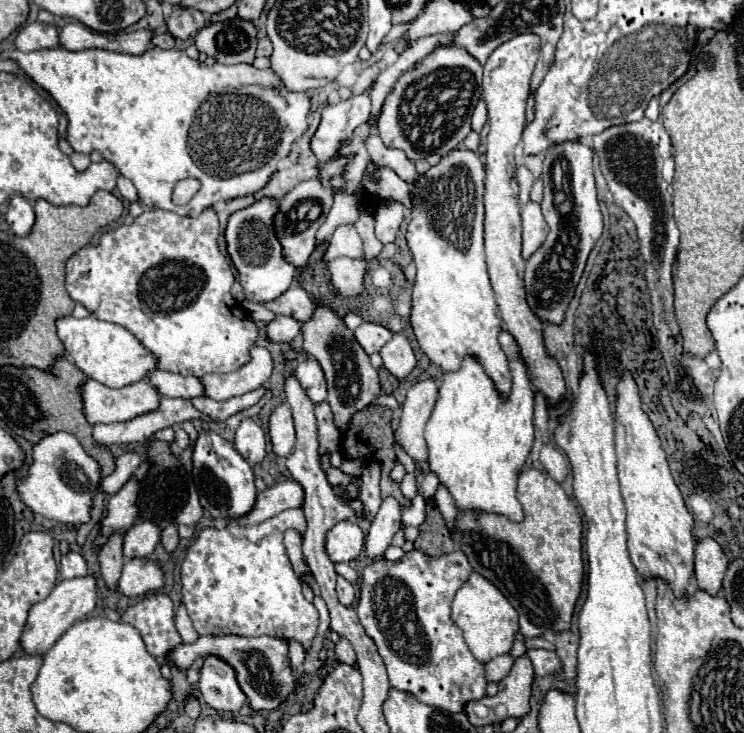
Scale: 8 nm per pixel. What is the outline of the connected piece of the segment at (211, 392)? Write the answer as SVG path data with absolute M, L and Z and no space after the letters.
M254 346L250 348L250 360L228 374L210 374L202 376L204 384L204 396L212 400L228 400L240 394L246 394L254 388L260 388L272 374L272 356L266 348Z

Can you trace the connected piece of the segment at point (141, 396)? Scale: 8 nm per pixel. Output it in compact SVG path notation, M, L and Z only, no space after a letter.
M86 378L84 384L80 386L80 398L82 398L82 404L84 404L84 416L90 424L110 424L110 422L126 422L126 420L132 420L140 414L146 414L146 412L152 412L158 408L160 404L160 394L158 390L146 382L146 380L140 380L140 382L134 382L134 384L128 384L124 388L108 388L92 378Z

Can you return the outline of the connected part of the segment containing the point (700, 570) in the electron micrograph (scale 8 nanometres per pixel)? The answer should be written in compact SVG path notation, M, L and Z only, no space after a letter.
M704 538L696 544L696 578L698 586L710 594L718 594L722 590L722 578L728 566L728 558L722 552L720 544L714 538Z

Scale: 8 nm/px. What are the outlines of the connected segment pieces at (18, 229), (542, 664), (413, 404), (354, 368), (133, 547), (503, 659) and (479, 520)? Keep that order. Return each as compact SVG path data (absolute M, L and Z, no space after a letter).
M14 196L8 204L6 220L16 236L26 236L34 226L34 210L30 202L22 196Z
M532 648L532 650L526 650L526 656L532 660L536 676L546 676L550 672L558 672L560 670L560 660L558 660L556 652L552 652L552 650Z
M426 378L408 390L406 400L402 404L402 416L400 416L400 426L396 430L396 440L404 446L404 450L414 462L428 460L424 426L432 414L436 396L438 396L438 382L434 378Z
M316 304L314 316L300 326L300 332L304 338L304 352L314 356L326 374L328 404L334 414L334 424L336 428L346 430L352 414L366 408L368 404L376 400L380 392L378 372L372 368L364 348L354 340L352 330L348 330L342 318L338 318L330 308Z
M148 520L136 522L124 534L124 556L126 558L146 558L154 552L160 542L160 528Z
M510 654L496 656L494 660L490 660L486 664L486 680L488 682L500 682L510 672L512 664L514 664L514 656L510 656Z
M524 468L518 474L516 496L524 508L522 522L512 522L492 512L460 510L452 540L466 554L470 566L510 600L520 616L520 632L524 636L536 638L546 630L570 630L584 574L578 508L556 480L534 468Z

